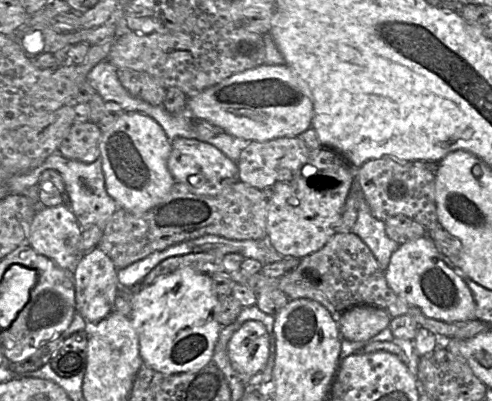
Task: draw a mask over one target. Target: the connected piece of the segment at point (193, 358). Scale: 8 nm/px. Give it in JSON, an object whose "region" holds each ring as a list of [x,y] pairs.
{"region":[[[183,267],[159,277],[130,298],[132,325],[139,339],[139,353],[143,364],[165,374],[196,372],[212,362],[222,326],[216,320],[218,296],[209,275],[192,267]]]}

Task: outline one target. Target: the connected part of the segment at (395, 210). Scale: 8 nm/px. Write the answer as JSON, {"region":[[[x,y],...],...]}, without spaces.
{"region":[[[382,157],[353,168],[364,198],[376,218],[386,221],[390,217],[404,215],[427,230],[440,225],[435,202],[435,173],[426,167],[425,162]]]}

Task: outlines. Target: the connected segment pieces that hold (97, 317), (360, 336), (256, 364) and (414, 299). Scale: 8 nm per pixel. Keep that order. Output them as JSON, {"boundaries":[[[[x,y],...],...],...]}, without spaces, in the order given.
{"boundaries":[[[[96,247],[82,255],[74,269],[77,312],[87,323],[96,324],[114,311],[114,303],[119,293],[118,269],[112,260]]],[[[372,305],[354,306],[342,312],[337,320],[342,339],[367,341],[389,327],[392,317],[382,308]]],[[[249,320],[233,334],[227,354],[244,383],[265,367],[269,356],[269,334],[259,321]]],[[[427,235],[400,244],[390,258],[385,271],[389,287],[404,301],[418,307],[426,316],[452,323],[476,319],[476,303],[465,279],[452,266],[446,264],[433,240]]]]}

